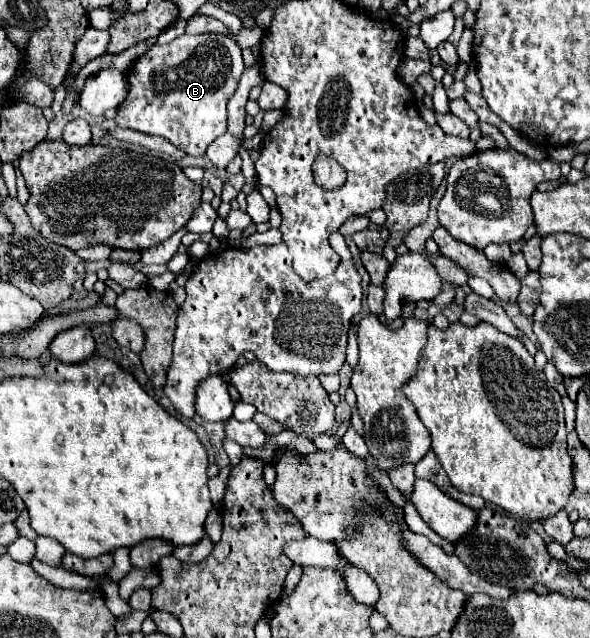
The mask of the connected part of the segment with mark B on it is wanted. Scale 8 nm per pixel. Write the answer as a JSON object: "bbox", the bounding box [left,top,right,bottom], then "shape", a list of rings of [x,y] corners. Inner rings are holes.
{"bbox":[116,34,242,156],"shape":[[[182,34],[172,44],[154,44],[128,72],[130,90],[118,108],[116,124],[162,136],[190,156],[204,156],[208,144],[226,132],[226,104],[242,70],[242,48],[228,34]]]}

